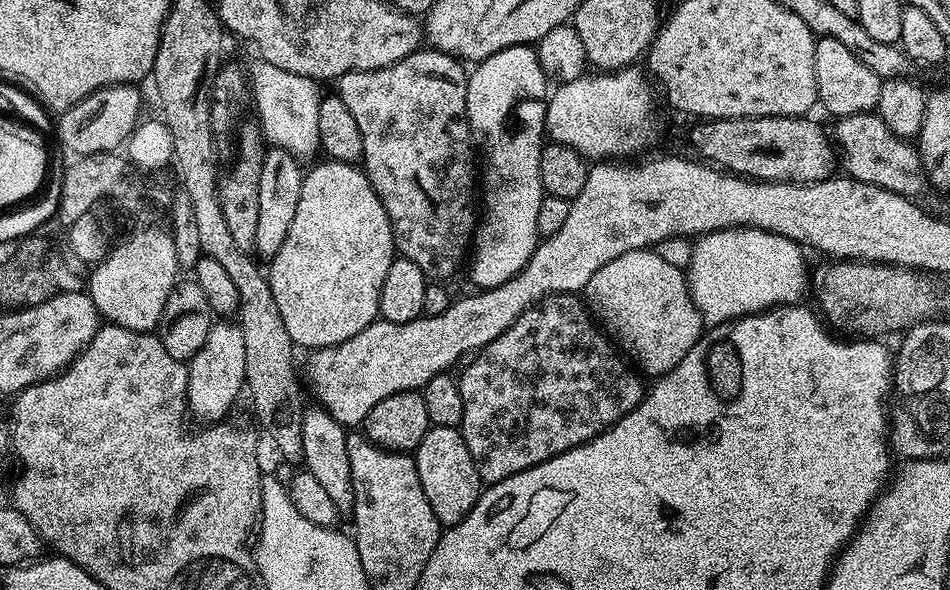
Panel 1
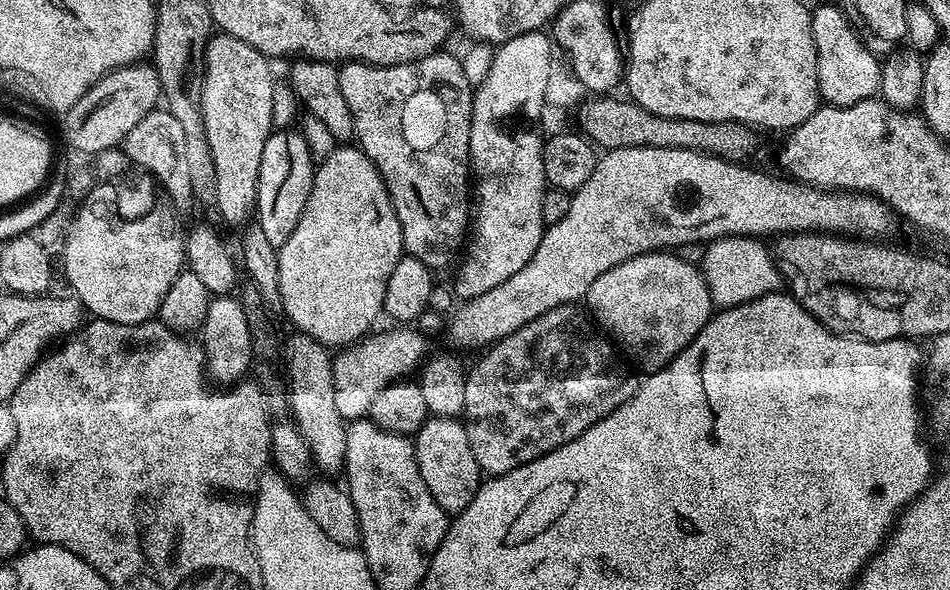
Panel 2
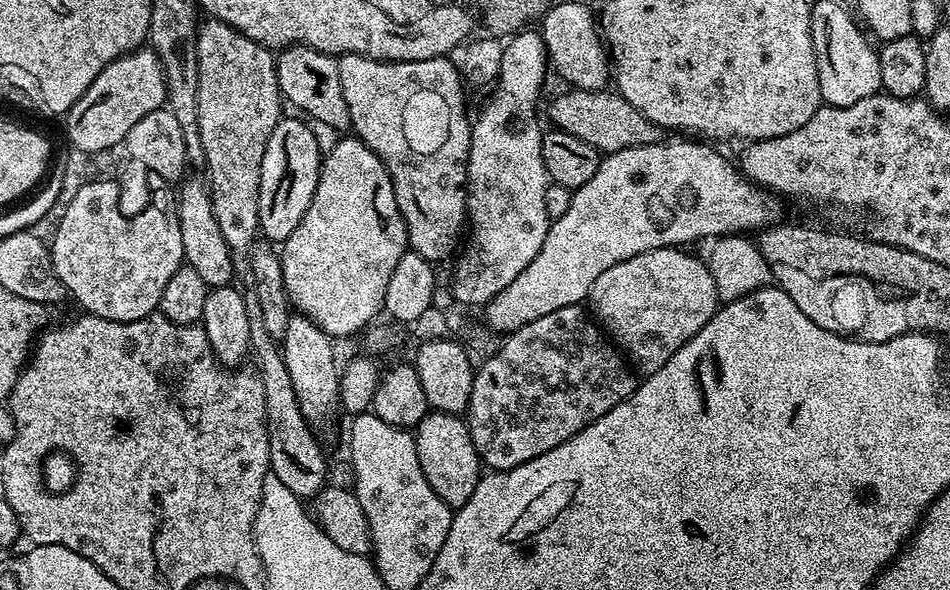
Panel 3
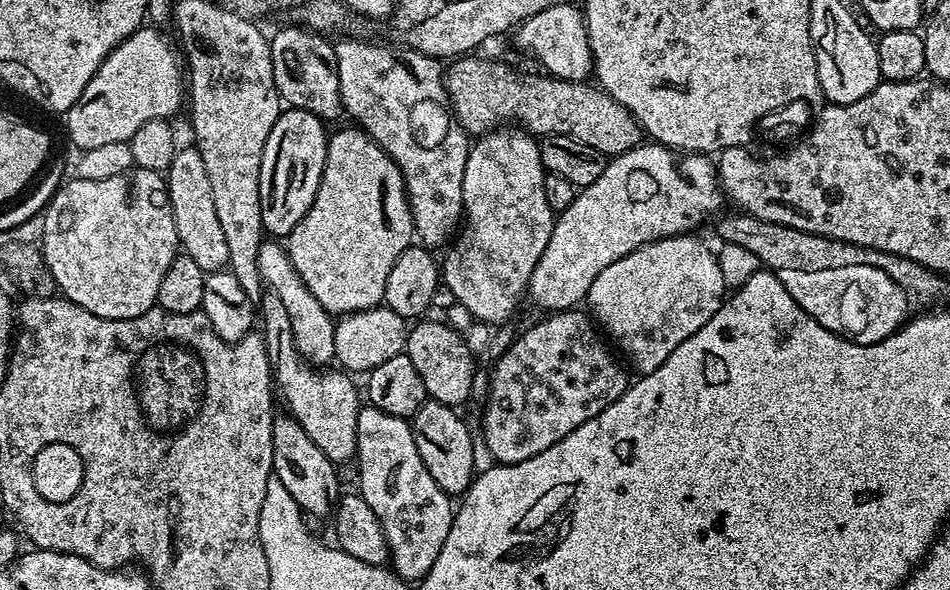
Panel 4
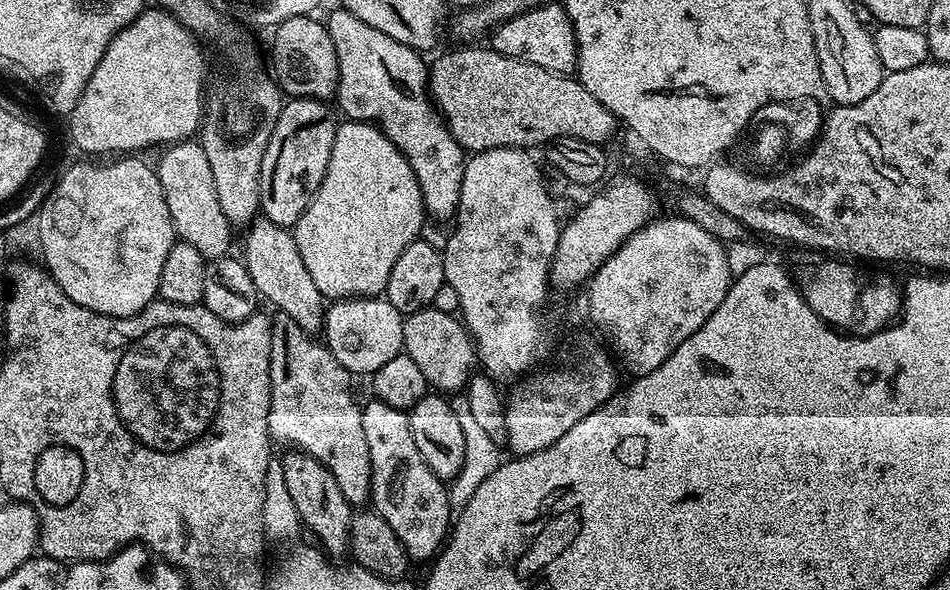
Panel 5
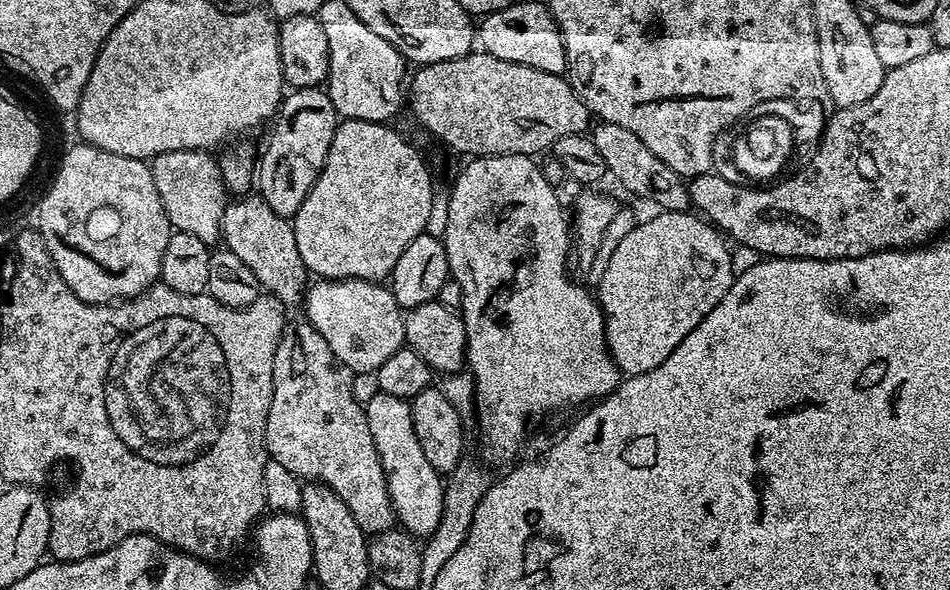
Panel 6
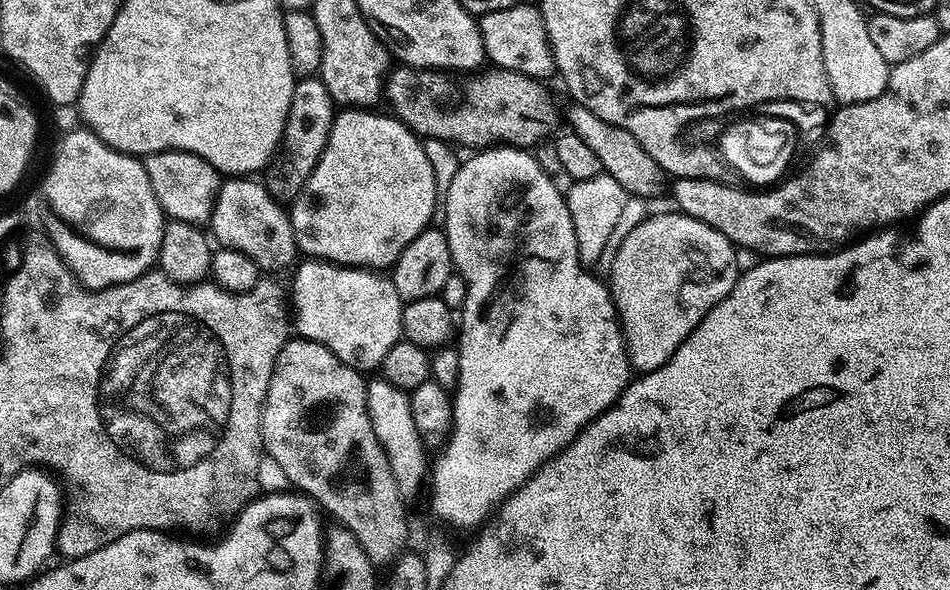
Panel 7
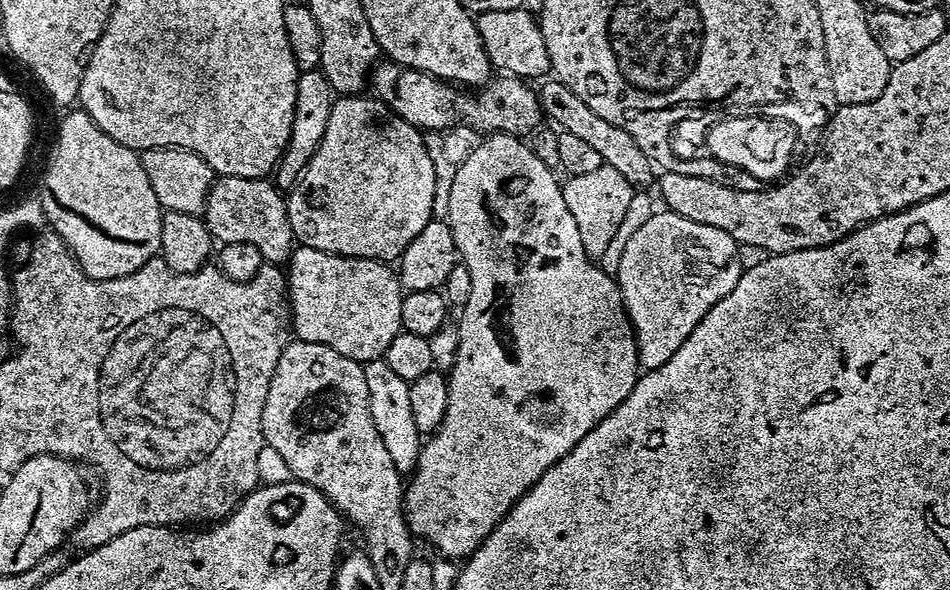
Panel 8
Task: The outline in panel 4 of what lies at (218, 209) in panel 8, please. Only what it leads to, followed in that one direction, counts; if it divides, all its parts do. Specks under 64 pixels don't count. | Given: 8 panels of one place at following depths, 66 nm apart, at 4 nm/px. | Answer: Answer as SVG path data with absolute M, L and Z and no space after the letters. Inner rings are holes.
M265 240L260 244L258 252L258 270L257 275L266 284L264 285L269 291L273 292L282 306L286 309L286 314L290 317L290 328L294 333L294 344L301 357L313 366L326 366L329 361L335 359L335 321L326 309L318 302L318 298L314 294L310 294L310 290L302 282L301 276L294 270L293 264L289 260L287 249L276 240Z

